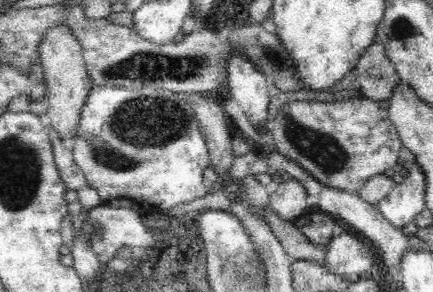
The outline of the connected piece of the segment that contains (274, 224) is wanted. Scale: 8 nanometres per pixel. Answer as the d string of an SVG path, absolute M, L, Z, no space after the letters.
M270 201L267 203L267 209L263 209L263 211L251 209L251 212L259 214L271 226L277 240L281 242L283 249L292 258L325 264L325 261L327 261L327 245L313 244L304 233L299 232L299 228L293 226L292 222L279 219L279 216L271 209Z

